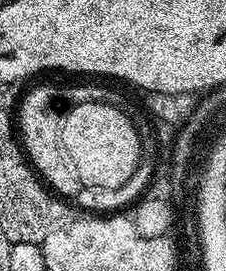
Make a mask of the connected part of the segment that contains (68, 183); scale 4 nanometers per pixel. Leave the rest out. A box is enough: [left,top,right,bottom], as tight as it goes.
[17,83,128,199]

